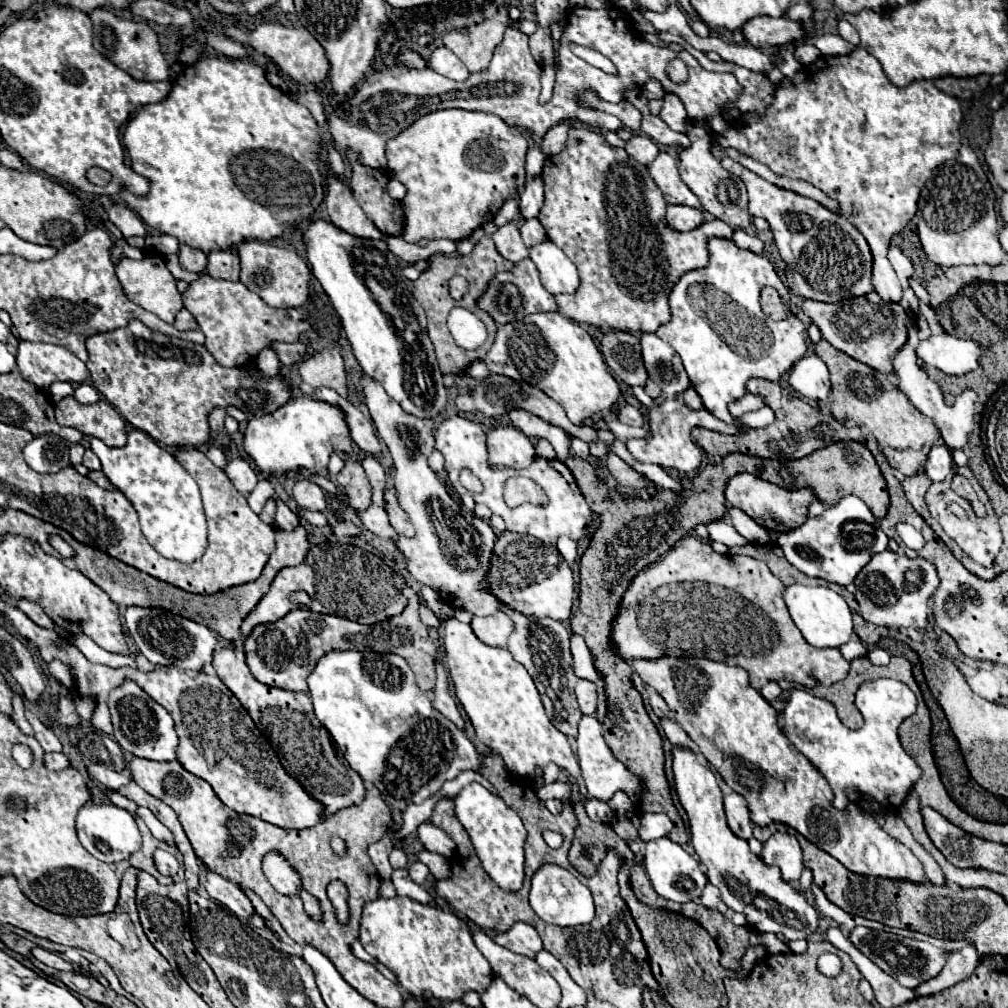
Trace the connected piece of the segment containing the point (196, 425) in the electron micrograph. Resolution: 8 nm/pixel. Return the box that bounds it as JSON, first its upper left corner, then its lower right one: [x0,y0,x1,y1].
[85,319,291,447]

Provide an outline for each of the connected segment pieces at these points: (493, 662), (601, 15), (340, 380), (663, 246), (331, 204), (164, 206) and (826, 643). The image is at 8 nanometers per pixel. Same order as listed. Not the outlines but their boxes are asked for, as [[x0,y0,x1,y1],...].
[[443,607,581,779],[329,7,743,169],[299,348,347,397],[537,129,733,333],[325,169,381,239],[121,57,323,253],[785,585,853,647]]

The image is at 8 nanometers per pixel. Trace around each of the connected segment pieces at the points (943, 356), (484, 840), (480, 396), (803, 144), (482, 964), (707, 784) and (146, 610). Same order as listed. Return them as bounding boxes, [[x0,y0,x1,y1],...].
[[917,333,981,375],[453,783,527,891],[455,373,597,443],[715,47,961,303],[359,897,493,1001],[671,745,819,941],[123,607,217,671]]

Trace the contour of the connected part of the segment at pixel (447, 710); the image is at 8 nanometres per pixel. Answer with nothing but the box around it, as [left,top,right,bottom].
[433,661,465,729]

